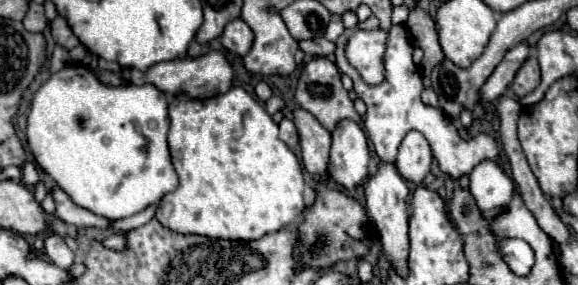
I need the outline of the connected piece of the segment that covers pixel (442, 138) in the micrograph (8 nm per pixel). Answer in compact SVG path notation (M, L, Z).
M392 25L392 29L390 29L390 39L388 39L388 49L386 49L386 79L378 87L366 85L360 79L358 71L342 55L342 47L346 45L352 31L354 29L346 29L340 35L340 39L336 41L336 53L334 53L336 65L338 65L340 73L346 73L354 81L356 95L366 103L368 111L366 111L366 119L364 119L364 129L366 129L366 135L370 137L370 141L374 143L374 149L382 163L394 163L400 141L412 129L420 131L428 139L432 155L438 161L440 169L454 179L458 179L460 175L470 175L472 167L478 165L482 159L498 161L498 145L490 135L480 133L478 137L464 141L458 135L456 127L452 125L452 121L446 119L446 115L442 115L440 109L434 109L434 107L428 107L422 103L422 99L420 99L420 93L424 89L422 75L418 73L418 67L412 61L412 43L410 43L410 37L408 37L408 31L404 25Z

